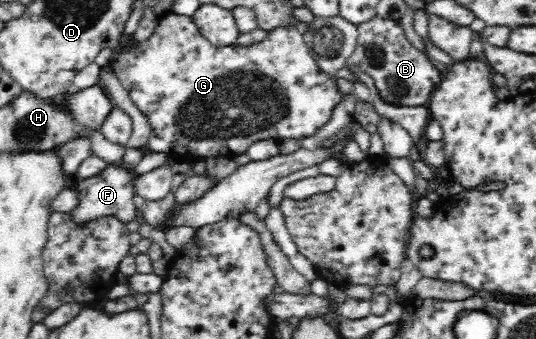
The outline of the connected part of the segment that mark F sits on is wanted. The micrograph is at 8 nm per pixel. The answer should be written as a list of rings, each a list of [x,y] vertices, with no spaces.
[[[109,164],[99,175],[78,179],[74,185],[74,191],[79,192],[79,203],[76,208],[70,212],[72,220],[76,226],[85,226],[90,221],[96,221],[100,217],[116,217],[119,221],[128,223],[134,220],[137,215],[133,198],[135,192],[133,188],[133,179],[135,175],[127,173],[122,167]]]

